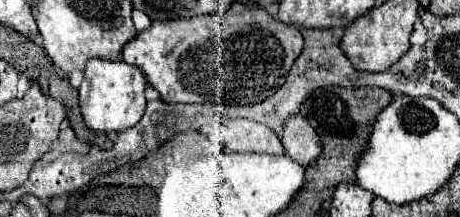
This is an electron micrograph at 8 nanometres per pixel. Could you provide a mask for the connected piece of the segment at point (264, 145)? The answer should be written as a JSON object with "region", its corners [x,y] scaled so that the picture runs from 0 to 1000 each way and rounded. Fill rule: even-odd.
{"region":[[[541,544],[489,553],[485,673],[507,700],[615,710],[615,673],[611,673],[607,627],[585,581],[541,553]]]}

